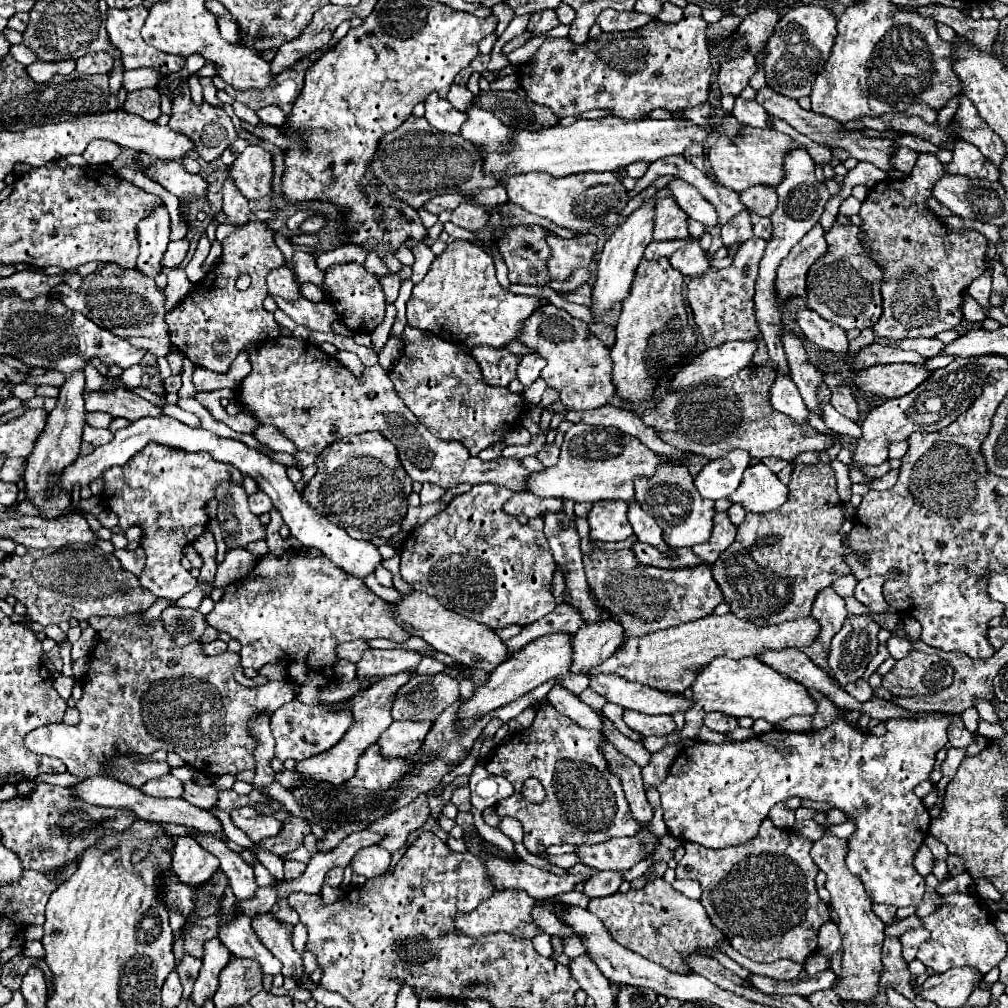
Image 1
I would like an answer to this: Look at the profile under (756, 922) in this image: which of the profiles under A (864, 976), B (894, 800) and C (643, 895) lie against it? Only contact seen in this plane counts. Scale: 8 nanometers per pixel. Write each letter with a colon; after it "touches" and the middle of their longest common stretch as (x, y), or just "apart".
A: touches (812, 857)
B: touches (727, 846)
C: touches (710, 920)

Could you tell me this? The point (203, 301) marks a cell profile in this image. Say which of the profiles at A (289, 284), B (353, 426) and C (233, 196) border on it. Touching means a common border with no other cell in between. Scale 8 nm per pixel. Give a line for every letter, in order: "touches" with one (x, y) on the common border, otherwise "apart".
A: touches (266, 277)
B: touches (269, 338)
C: touches (245, 224)

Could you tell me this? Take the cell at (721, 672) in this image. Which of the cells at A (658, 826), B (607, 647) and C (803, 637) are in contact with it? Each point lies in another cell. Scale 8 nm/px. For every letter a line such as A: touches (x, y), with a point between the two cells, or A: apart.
A: apart
B: apart
C: touches (715, 658)

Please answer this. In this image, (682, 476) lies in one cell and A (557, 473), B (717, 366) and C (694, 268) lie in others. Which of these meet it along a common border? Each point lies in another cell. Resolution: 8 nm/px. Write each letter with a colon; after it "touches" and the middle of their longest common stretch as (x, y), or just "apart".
A: touches (656, 471)
B: apart
C: apart

